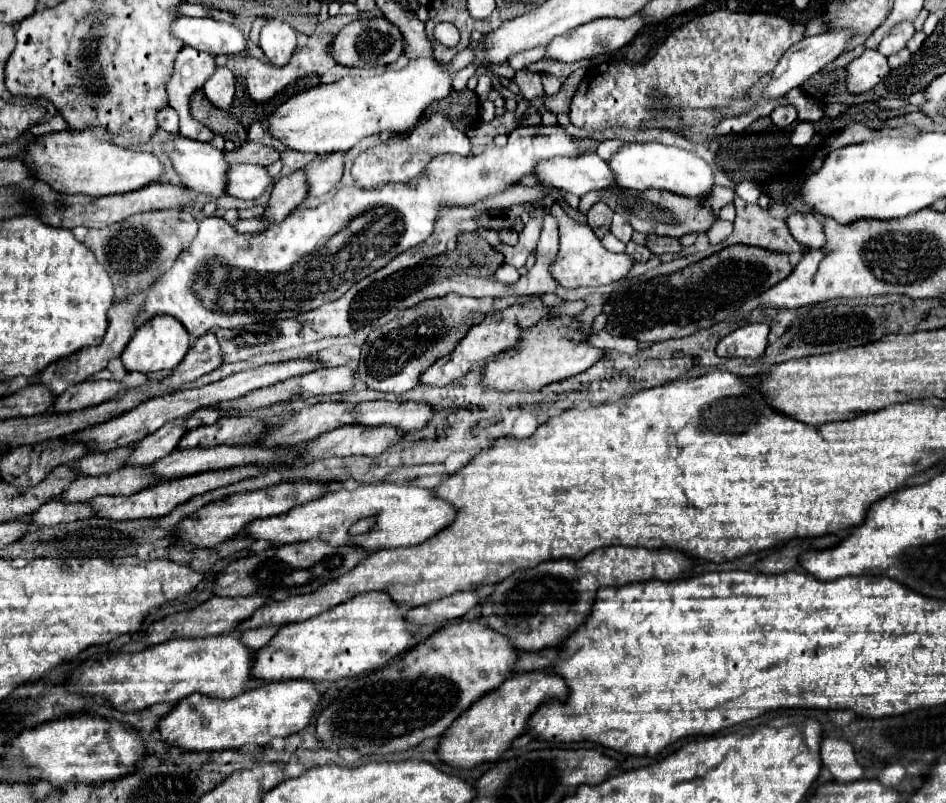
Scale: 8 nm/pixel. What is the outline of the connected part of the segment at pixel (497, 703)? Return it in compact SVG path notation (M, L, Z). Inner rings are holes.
M534 670L534 672L518 672L500 686L500 690L494 690L484 700L476 702L468 714L462 714L444 734L440 742L440 758L446 764L460 766L460 768L472 768L482 762L498 760L510 744L526 732L528 720L532 714L540 708L540 704L550 700L568 700L568 686L562 676L546 672L546 670Z

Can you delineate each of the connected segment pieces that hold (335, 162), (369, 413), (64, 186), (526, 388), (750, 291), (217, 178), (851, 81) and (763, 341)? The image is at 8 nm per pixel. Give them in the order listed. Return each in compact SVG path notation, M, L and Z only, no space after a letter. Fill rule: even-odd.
M342 152L318 156L314 162L310 162L304 168L304 172L306 172L308 198L324 196L340 182L342 172L344 172L344 156L342 156Z
M360 402L350 410L360 426L392 426L400 432L412 432L428 424L432 408L418 402Z
M90 128L90 130L80 130L80 132L64 130L64 132L48 134L48 136L44 136L44 148L38 146L36 142L30 146L26 162L32 166L32 174L34 174L36 180L42 180L42 182L50 184L60 194L70 194L70 196L84 194L84 196L92 196L92 198L136 192L142 186L162 182L160 178L164 174L162 162L152 152L136 152L136 150L118 146L116 142L112 142L112 136L102 128Z
M552 316L524 328L514 352L488 360L482 372L482 386L496 392L536 392L592 368L602 358L604 350L590 344L582 322L574 316Z
M746 244L728 246L674 274L634 282L626 290L612 294L604 304L604 314L608 316L606 330L612 336L632 336L640 342L684 338L722 322L738 312L746 300L772 288L790 272L792 264L784 252L770 252Z
M188 138L172 140L164 146L164 150L170 154L174 170L178 172L178 176L182 178L182 182L190 190L194 190L198 194L214 196L214 198L220 198L220 196L228 194L228 180L226 178L228 178L230 164L224 156L224 150L218 150L218 148L212 148L206 142L194 142L194 140L188 140Z
M864 50L862 56L848 64L848 90L854 94L872 90L890 74L888 58L878 50Z
M766 324L742 326L718 342L716 354L724 358L760 358L768 346L768 334Z

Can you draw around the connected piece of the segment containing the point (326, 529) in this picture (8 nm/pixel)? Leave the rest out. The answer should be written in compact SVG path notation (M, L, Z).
M376 482L376 484L360 484L354 490L338 490L324 494L320 500L306 502L302 506L292 508L290 512L256 520L248 524L248 534L256 540L270 540L274 544L290 544L290 542L306 542L312 538L328 540L332 546L340 546L350 542L348 528L360 518L376 516L376 528L368 534L356 536L356 546L368 546L368 550L378 548L398 548L398 546L416 546L444 528L448 528L456 518L456 508L438 498L430 488L420 488L414 484L392 484L392 482Z

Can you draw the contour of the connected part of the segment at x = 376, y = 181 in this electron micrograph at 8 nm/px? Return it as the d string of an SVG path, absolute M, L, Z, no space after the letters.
M432 114L428 120L420 122L416 130L412 130L406 138L392 140L386 144L376 144L374 148L356 156L352 164L352 178L360 188L376 188L386 182L408 182L414 180L424 166L438 154L470 154L470 140L464 132L460 132L454 122L444 114Z

